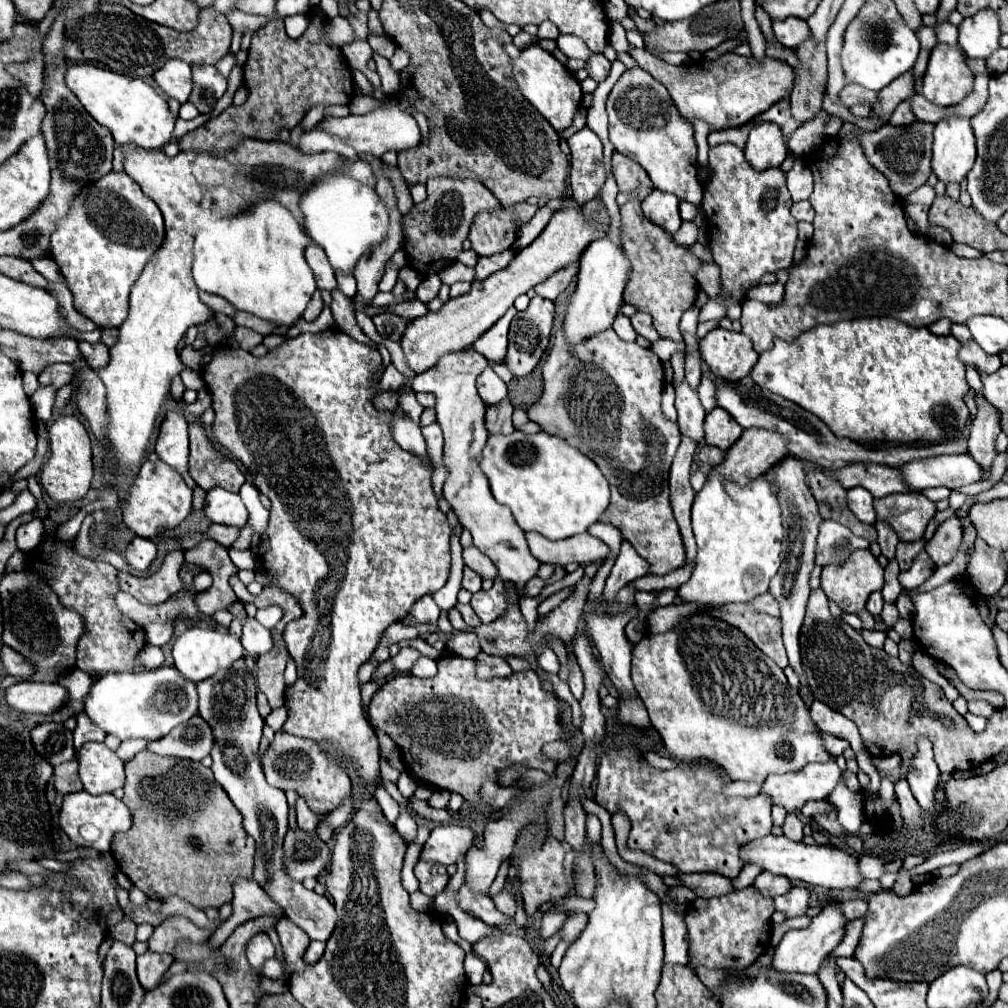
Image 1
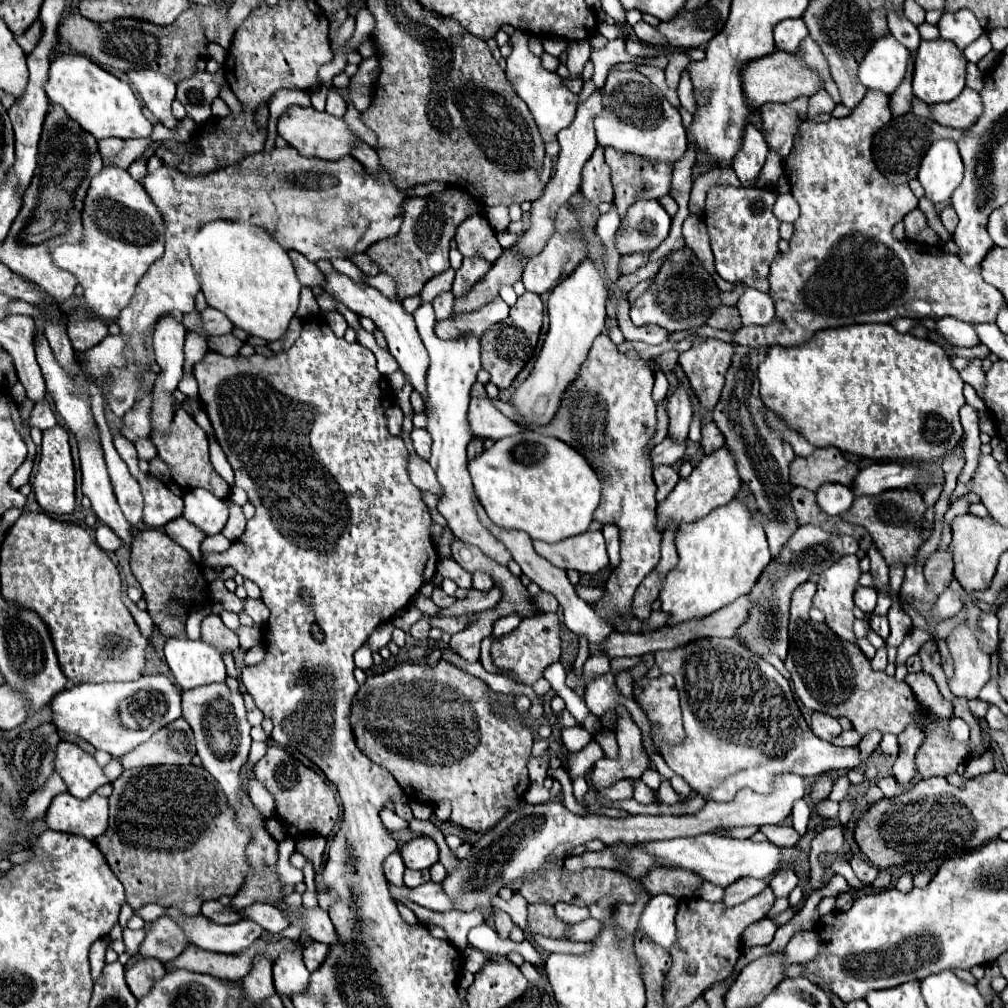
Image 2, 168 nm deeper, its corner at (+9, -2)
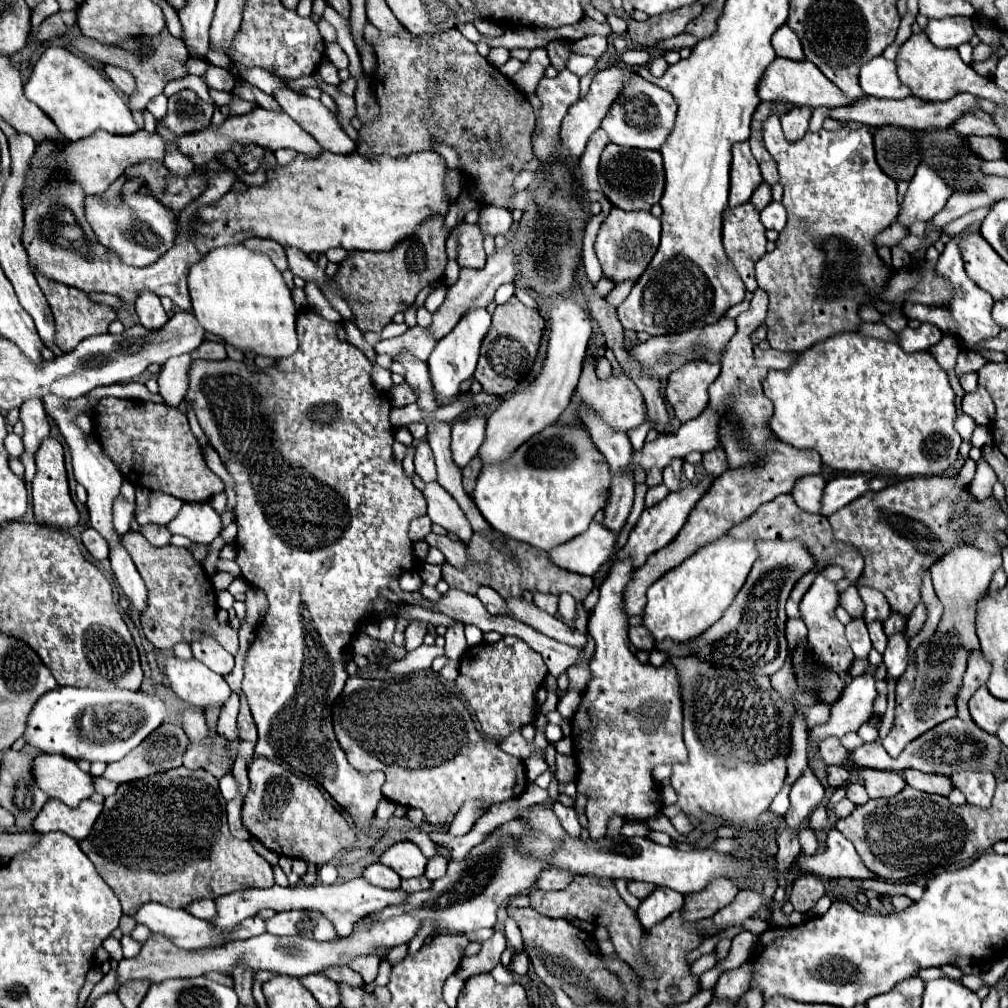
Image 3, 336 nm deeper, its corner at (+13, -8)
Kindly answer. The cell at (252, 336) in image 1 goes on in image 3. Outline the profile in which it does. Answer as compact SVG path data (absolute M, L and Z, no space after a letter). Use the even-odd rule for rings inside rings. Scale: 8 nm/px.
M204 341L198 349L194 349L190 353L194 359L208 359L208 361L222 361L226 359L226 349L224 343L216 343L216 341Z

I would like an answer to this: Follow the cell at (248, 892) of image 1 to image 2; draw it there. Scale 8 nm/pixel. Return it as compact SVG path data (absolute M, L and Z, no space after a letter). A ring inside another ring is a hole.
M254 903L248 909L242 911L246 919L256 921L258 925L262 925L266 931L270 933L280 933L290 925L290 919L286 913L282 913L282 909L276 909L274 905L266 905L266 903Z

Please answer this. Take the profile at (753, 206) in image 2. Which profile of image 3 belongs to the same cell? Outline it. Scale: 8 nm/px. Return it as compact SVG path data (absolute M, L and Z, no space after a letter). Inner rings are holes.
M748 201L740 207L726 207L722 219L722 239L728 261L748 291L756 291L754 263L766 253L766 229L760 223L760 213ZM746 219L746 223L742 223Z

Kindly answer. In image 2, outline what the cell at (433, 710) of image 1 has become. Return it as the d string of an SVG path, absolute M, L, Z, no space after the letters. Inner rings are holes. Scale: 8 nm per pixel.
M440 659L436 665L424 665L424 663L400 663L396 665L394 669L386 671L386 673L380 673L380 675L374 675L374 677L368 677L364 685L360 685L358 693L354 695L352 699L352 709L350 709L350 725L352 725L352 733L354 733L354 739L356 739L356 745L362 749L364 755L368 755L376 765L382 765L386 767L394 777L396 781L400 783L404 795L408 801L414 801L414 803L428 803L428 805L436 805L440 801L450 801L452 805L452 813L448 817L448 821L460 825L460 827L466 827L466 829L472 829L472 831L488 831L496 821L500 821L510 809L514 809L514 805L524 797L524 793L528 791L530 787L530 777L528 777L528 769L526 769L526 763L528 763L528 757L530 757L530 749L532 749L532 743L534 743L534 737L532 737L532 731L526 727L524 721L520 719L514 719L514 717L506 717L504 719L504 713L500 713L496 707L490 705L492 699L490 699L490 689L488 685L484 685L482 679L478 677L472 677L468 675L466 671L450 665L448 661Z

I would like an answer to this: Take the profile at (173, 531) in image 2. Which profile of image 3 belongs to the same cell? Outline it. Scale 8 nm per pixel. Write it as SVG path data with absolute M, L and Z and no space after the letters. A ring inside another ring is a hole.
M144 525L144 527L140 527L140 533L156 547L164 547L172 539L172 533L168 531L166 525Z

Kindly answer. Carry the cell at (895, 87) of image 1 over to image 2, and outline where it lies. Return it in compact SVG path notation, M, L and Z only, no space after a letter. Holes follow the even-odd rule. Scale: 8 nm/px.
M868 91L866 97L862 99L862 103L844 119L830 119L826 123L814 123L814 121L804 121L796 135L794 135L794 145L792 151L788 155L788 159L784 161L784 169L786 169L786 177L790 181L790 193L796 197L798 205L800 205L800 217L794 221L794 235L788 241L790 247L786 253L778 253L774 257L774 261L770 263L770 273L768 273L768 283L770 283L770 295L772 301L776 305L776 317L770 325L766 327L758 327L758 325L750 325L750 327L742 327L736 331L734 341L740 345L748 345L754 349L760 347L770 347L770 345L782 345L782 347L798 347L804 345L816 331L820 329L830 329L830 327L844 327L844 325L852 325L852 323L888 323L896 317L912 317L912 319L924 319L924 317L956 317L962 321L972 321L972 323L994 323L996 321L996 313L1000 311L1000 307L1006 305L1004 297L1000 291L996 291L992 285L988 285L982 275L980 275L980 267L976 269L964 269L964 265L960 265L960 259L956 255L944 253L940 247L921 246L912 241L896 241L892 237L892 227L898 223L898 219L902 219L902 215L910 213L912 209L918 207L918 199L914 197L914 193L910 191L910 187L906 183L902 185L894 185L890 183L876 167L874 159L872 159L872 137L874 133L888 123L892 117L890 109L888 109L888 95L886 93L872 93Z

